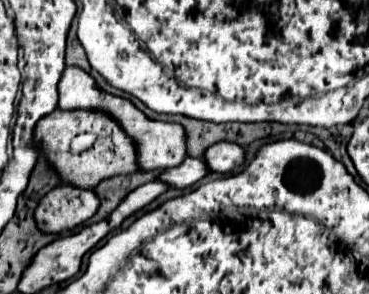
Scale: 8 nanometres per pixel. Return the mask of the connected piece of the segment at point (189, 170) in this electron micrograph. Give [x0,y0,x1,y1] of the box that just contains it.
[159,157,211,189]

